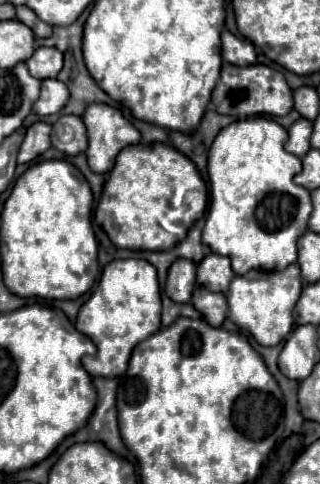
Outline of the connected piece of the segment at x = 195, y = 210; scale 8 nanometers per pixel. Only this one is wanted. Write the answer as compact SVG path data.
M168 144L126 146L110 172L96 208L96 220L118 248L170 250L186 238L188 228L204 216L206 184L190 158Z

